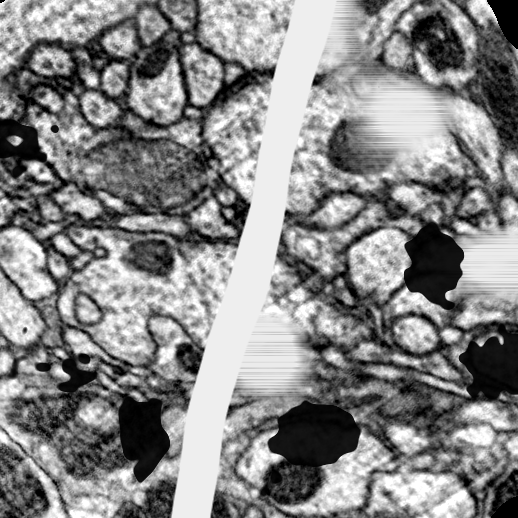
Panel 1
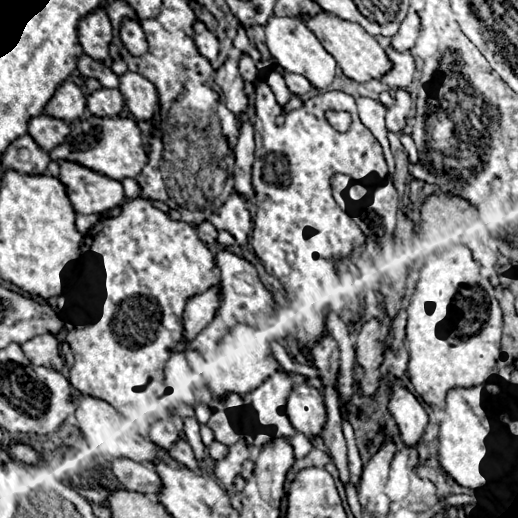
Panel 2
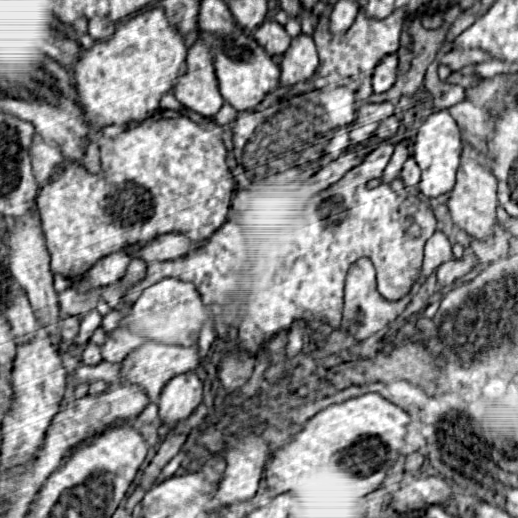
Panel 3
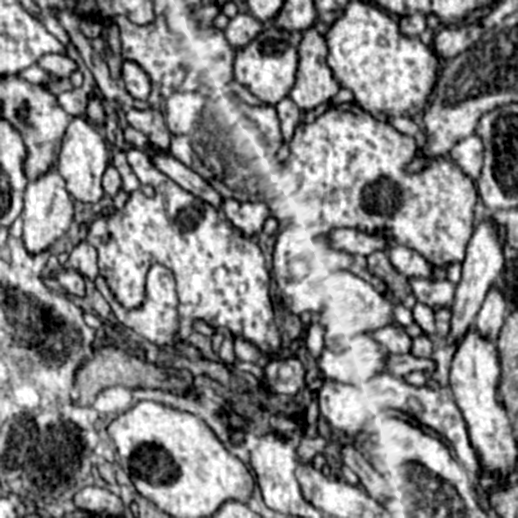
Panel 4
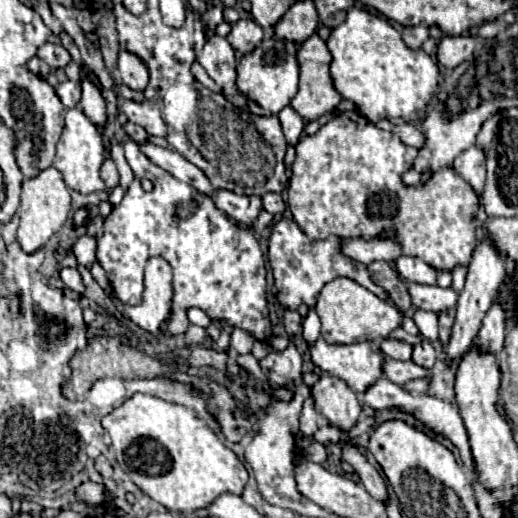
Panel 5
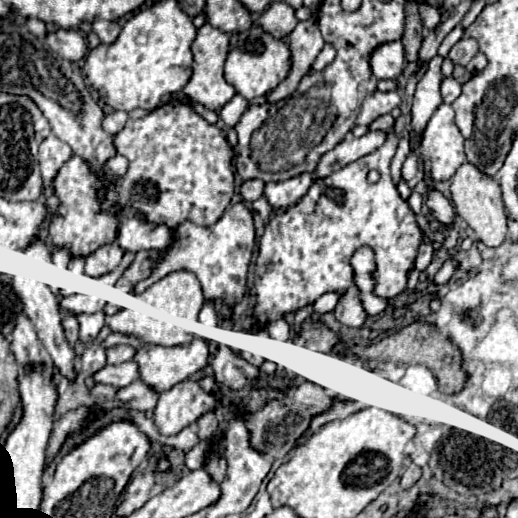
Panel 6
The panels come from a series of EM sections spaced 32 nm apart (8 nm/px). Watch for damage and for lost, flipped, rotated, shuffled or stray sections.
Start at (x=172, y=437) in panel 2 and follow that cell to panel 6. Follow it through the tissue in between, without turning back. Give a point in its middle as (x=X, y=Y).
(x=88, y=303)

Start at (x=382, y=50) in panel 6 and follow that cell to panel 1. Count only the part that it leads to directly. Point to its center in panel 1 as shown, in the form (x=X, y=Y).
(x=41, y=172)

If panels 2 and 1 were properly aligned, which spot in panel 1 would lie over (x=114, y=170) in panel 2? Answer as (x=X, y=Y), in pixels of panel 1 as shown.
(x=178, y=96)

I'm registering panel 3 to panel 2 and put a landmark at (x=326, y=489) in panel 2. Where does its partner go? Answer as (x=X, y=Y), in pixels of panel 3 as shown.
(x=132, y=462)

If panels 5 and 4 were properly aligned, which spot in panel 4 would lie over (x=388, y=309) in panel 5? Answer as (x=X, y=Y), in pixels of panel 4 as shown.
(x=385, y=301)

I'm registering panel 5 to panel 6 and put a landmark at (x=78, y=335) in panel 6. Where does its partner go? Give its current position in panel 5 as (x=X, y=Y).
(x=437, y=331)

